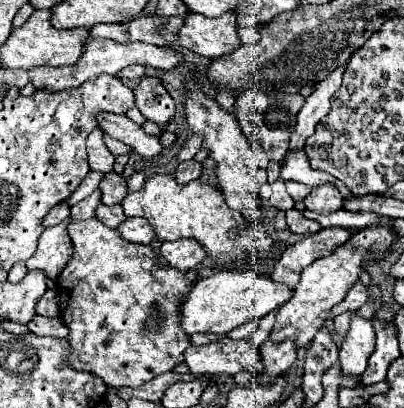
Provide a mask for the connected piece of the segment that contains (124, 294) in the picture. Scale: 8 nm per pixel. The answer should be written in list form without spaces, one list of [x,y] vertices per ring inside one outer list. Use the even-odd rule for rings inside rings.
[[[97,218],[71,222],[67,232],[73,242],[73,258],[57,280],[61,318],[71,330],[67,336],[71,344],[71,358],[67,362],[77,370],[99,376],[107,386],[115,388],[137,388],[149,382],[153,376],[169,372],[183,362],[183,350],[187,348],[189,338],[183,336],[183,332],[179,332],[179,324],[175,324],[175,304],[179,304],[183,292],[191,288],[193,276],[161,266],[151,246],[123,240],[117,230],[107,228]],[[159,304],[165,306],[163,312],[167,312],[167,324],[163,324],[163,332],[147,332],[147,328],[143,328],[143,320],[147,320],[147,312],[155,312],[153,308]]]

